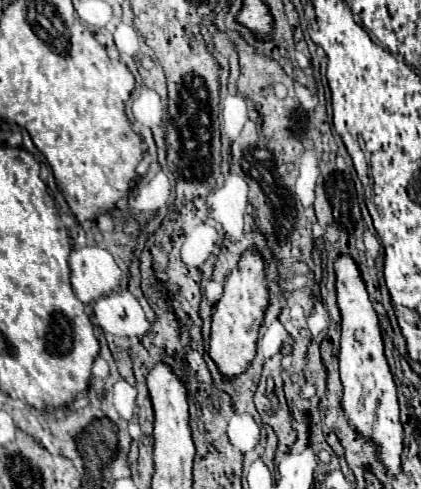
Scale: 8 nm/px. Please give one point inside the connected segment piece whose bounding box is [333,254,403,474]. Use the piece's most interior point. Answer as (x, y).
(369, 397)

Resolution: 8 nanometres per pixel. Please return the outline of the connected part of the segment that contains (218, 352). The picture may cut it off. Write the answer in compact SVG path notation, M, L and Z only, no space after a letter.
M245 252L239 264L225 280L225 292L215 306L211 336L209 336L209 356L213 358L219 374L223 374L223 382L229 378L241 376L255 358L255 342L257 332L263 322L263 310L267 306L267 288L263 282L265 262L261 256L253 252Z

